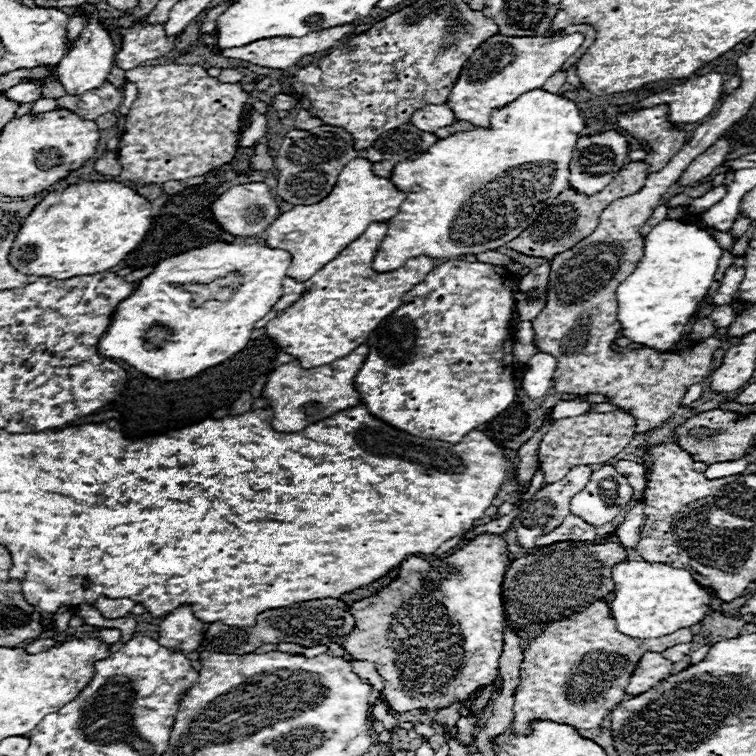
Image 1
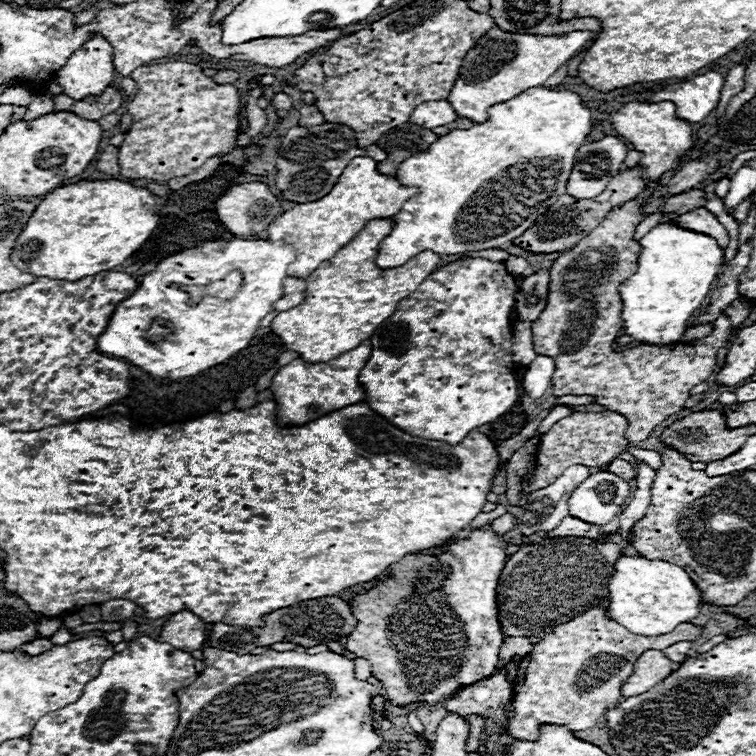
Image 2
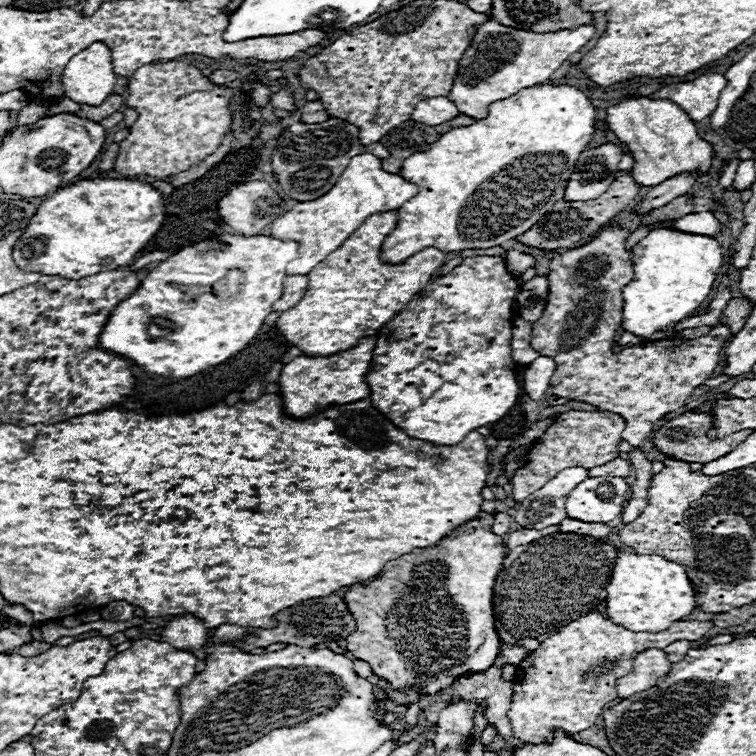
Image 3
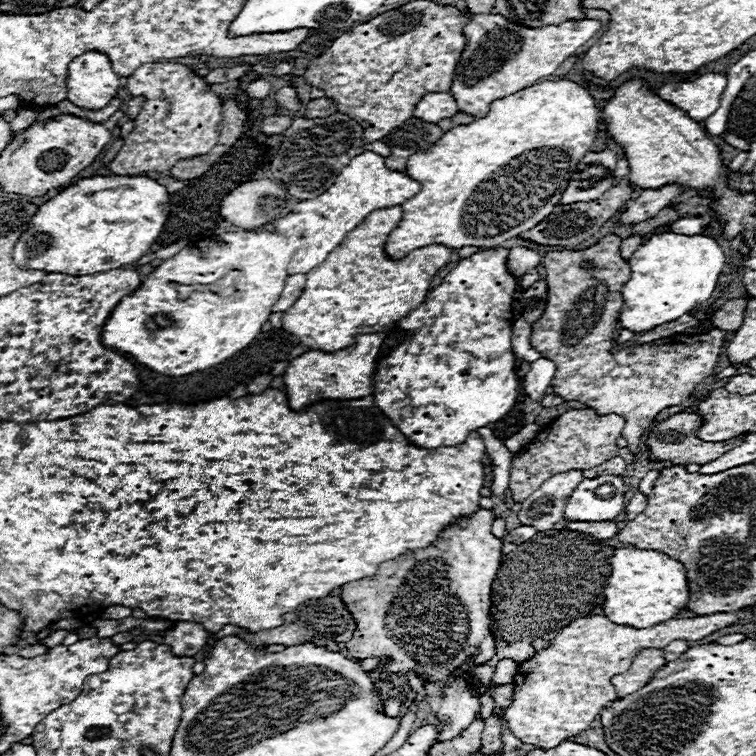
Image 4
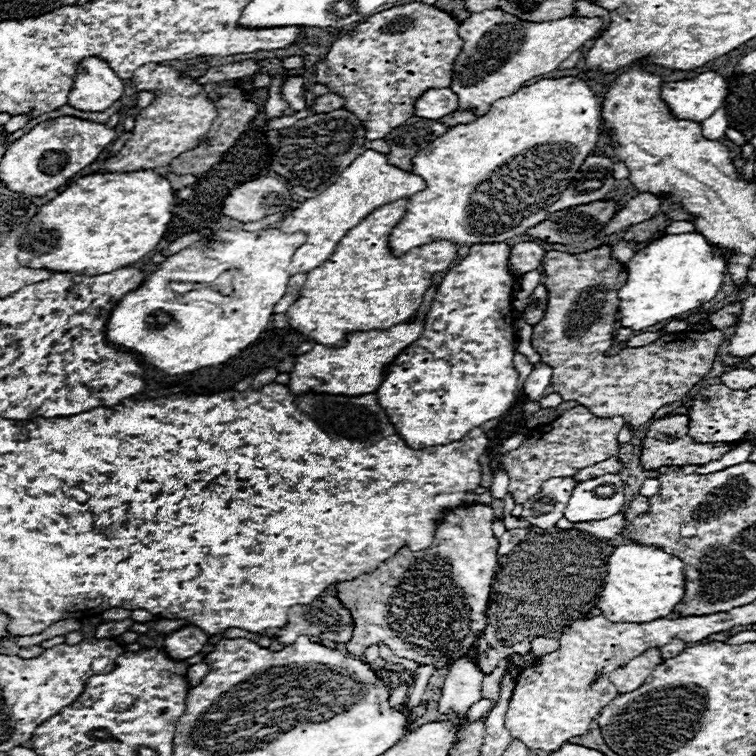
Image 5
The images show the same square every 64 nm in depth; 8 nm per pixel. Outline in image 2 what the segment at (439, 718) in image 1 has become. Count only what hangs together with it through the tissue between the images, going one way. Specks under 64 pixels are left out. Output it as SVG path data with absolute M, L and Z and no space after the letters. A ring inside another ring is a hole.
M496 672L488 680L480 680L444 702L446 712L454 712L458 716L480 714L484 718L492 718L502 730L508 730L508 722L502 716L504 704L512 698L512 686L504 678L504 674Z

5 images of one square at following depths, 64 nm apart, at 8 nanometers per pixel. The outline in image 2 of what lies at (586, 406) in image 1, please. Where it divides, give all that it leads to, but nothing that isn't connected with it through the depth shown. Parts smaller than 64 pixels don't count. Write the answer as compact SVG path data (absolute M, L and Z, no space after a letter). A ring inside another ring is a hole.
M558 404L558 406L554 406L552 410L550 410L550 414L540 422L540 426L538 426L538 432L546 432L546 430L550 430L550 426L552 424L556 424L560 418L564 418L564 416L570 416L574 410L568 406L568 404Z

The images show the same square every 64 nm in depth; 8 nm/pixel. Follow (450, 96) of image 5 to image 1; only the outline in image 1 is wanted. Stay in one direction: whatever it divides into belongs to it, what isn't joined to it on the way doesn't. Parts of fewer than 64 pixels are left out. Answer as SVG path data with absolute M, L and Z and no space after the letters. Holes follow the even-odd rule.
M428 104L424 108L420 108L418 112L414 112L412 116L412 124L418 128L418 130L424 130L424 132L436 132L438 128L444 128L444 126L450 126L454 124L454 114L448 112L448 106L446 104Z

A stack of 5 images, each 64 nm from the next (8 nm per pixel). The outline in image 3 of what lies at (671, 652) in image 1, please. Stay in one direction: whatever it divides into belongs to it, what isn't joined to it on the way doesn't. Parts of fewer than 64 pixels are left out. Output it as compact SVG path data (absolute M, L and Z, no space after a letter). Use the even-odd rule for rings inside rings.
M680 640L680 642L672 642L670 646L666 646L664 652L666 652L666 656L668 656L670 662L680 662L688 654L690 648L692 648L692 642Z

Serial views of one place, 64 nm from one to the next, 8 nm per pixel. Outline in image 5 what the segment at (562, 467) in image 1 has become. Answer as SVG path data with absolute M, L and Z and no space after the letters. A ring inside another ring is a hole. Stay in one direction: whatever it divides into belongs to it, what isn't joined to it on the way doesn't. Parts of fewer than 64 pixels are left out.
M576 406L562 416L558 416L548 426L538 426L530 432L530 438L516 450L508 452L502 458L502 466L506 468L510 476L508 492L516 500L516 504L524 504L532 494L540 492L542 482L554 476L564 474L576 474L578 470L598 464L606 458L618 456L618 432L624 426L624 418L612 416L612 418L598 418L588 408Z

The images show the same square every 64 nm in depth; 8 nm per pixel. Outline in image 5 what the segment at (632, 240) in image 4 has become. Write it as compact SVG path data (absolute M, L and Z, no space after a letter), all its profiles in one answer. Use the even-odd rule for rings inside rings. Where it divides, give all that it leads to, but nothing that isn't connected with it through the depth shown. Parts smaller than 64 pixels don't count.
M622 240L622 242L618 242L618 244L612 248L612 256L614 256L618 262L626 264L626 262L632 258L632 254L636 252L636 248L638 248L636 242L626 242L626 240Z

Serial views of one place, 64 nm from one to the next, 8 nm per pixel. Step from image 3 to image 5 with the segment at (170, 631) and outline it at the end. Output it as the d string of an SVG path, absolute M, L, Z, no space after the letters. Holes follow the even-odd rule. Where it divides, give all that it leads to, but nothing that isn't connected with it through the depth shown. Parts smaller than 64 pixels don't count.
M182 626L180 630L166 634L164 650L170 658L186 660L198 654L206 642L208 642L208 634L204 630L200 630L198 626Z

